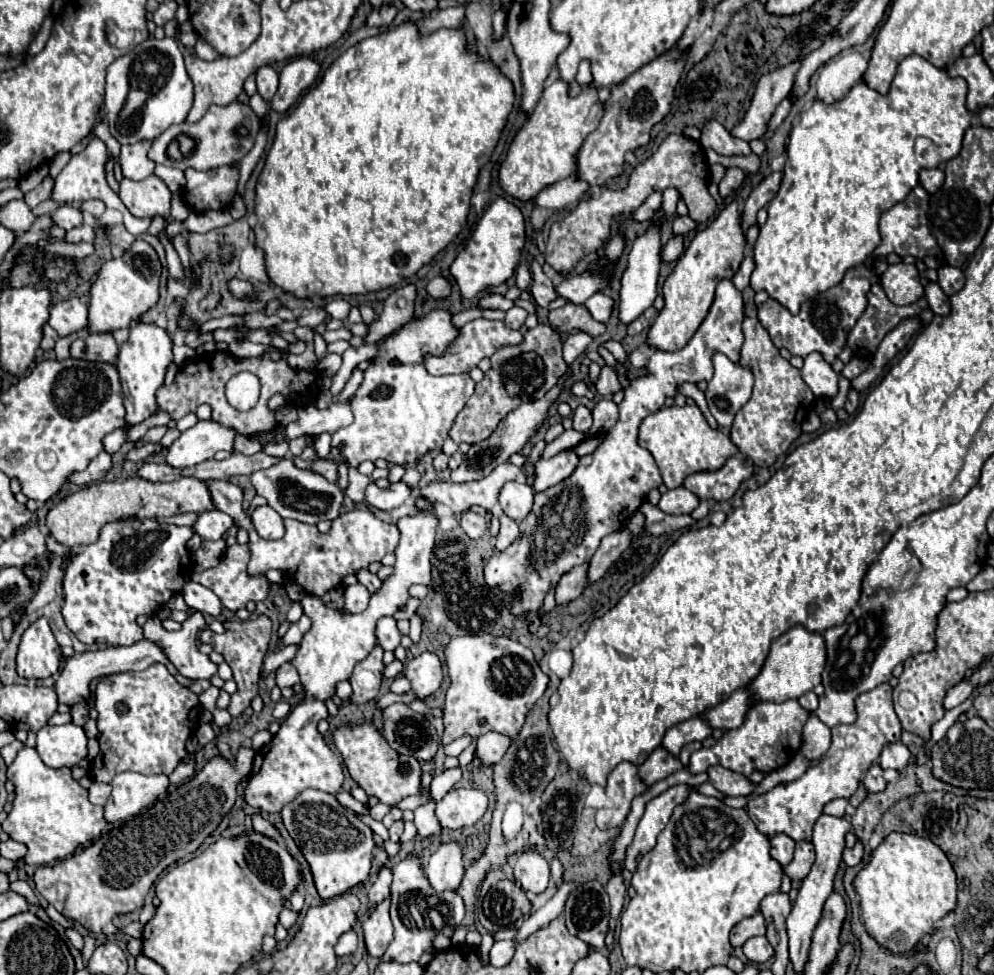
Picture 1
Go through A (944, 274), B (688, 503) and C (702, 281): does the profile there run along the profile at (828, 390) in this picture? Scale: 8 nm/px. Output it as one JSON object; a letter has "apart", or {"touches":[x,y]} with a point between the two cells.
{"A":"apart","B":"apart","C":"apart"}

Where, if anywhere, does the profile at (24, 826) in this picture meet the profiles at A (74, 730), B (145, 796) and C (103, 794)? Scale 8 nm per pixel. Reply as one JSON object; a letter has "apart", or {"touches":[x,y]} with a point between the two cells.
{"A":{"touches":[47,764]},"B":{"touches":[104,817]},"C":{"touches":[92,802]}}

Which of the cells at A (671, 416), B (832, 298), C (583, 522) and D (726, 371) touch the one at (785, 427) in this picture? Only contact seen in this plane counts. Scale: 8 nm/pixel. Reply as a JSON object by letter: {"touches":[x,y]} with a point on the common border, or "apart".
{"A":{"touches":[734,441]},"B":{"touches":[768,333]},"C":{"touches":[742,339]},"D":{"touches":[750,393]}}

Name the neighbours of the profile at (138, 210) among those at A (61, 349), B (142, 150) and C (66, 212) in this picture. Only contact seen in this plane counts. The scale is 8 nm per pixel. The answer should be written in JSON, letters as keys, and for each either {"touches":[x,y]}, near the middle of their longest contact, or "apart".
{"A":"apart","B":{"touches":[140,179]},"C":"apart"}

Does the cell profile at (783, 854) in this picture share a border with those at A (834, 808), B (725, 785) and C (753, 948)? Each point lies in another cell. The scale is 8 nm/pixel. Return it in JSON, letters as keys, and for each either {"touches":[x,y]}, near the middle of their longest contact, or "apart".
{"A":"apart","B":"apart","C":"apart"}

